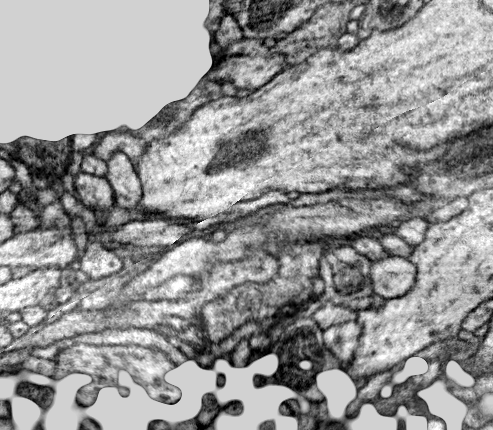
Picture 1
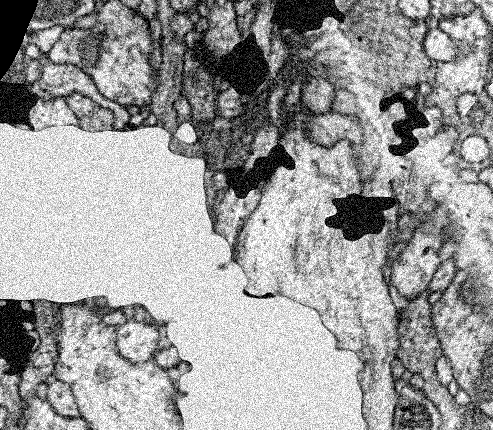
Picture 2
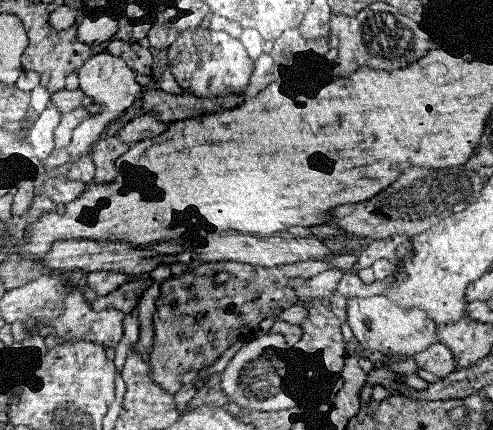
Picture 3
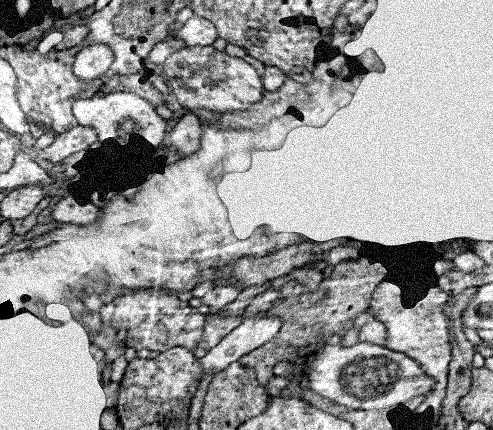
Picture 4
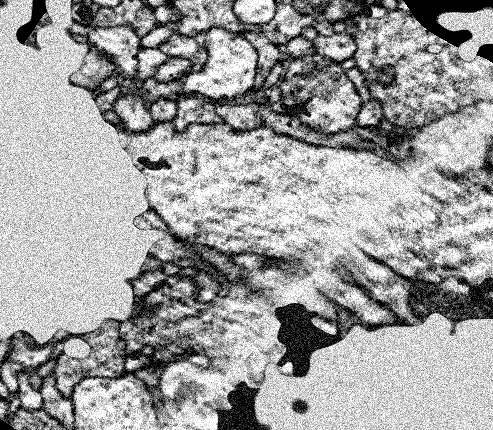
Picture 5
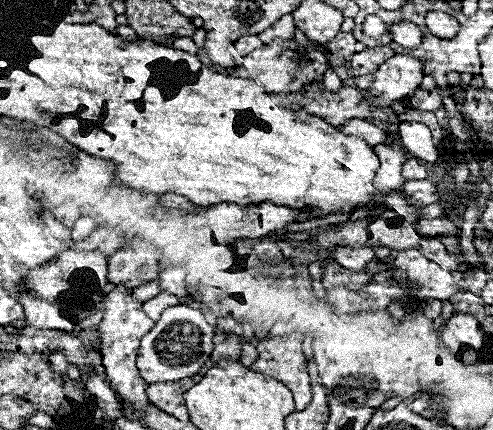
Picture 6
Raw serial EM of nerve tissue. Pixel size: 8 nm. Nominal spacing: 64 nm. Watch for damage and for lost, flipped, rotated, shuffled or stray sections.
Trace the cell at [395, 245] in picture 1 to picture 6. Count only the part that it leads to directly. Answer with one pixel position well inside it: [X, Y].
[82, 228]

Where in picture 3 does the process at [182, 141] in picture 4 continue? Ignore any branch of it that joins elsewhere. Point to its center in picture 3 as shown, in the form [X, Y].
[148, 126]

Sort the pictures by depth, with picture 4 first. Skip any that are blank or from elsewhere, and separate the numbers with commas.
4, 5, 3, 6, 2, 1

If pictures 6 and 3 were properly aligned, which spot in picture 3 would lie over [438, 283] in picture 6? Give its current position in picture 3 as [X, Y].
[15, 304]

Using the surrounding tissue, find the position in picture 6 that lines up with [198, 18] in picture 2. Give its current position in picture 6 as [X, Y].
[441, 308]

